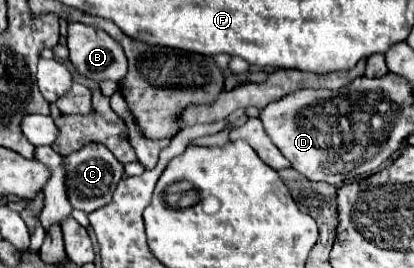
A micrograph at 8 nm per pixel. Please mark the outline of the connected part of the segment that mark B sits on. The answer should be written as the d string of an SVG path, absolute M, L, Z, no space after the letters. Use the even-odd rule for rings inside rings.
M69 22L67 48L69 48L69 60L73 62L77 72L89 80L119 82L127 74L127 58L123 54L123 48L101 28L91 28L91 26L85 26L81 22Z

